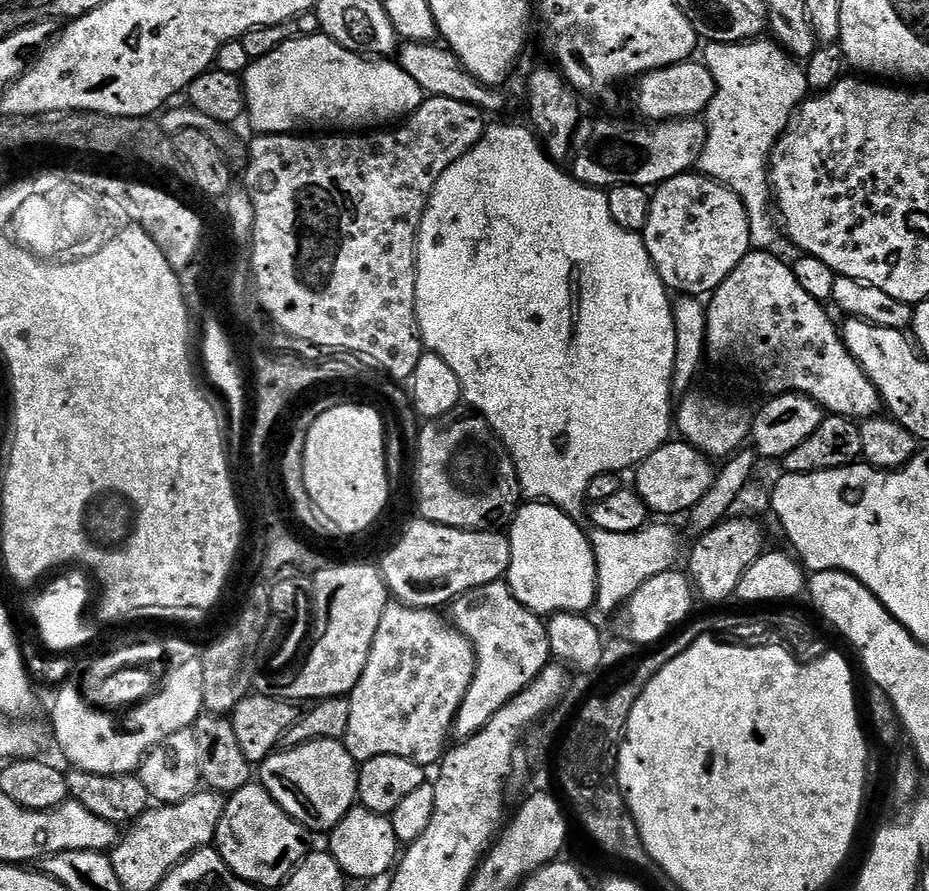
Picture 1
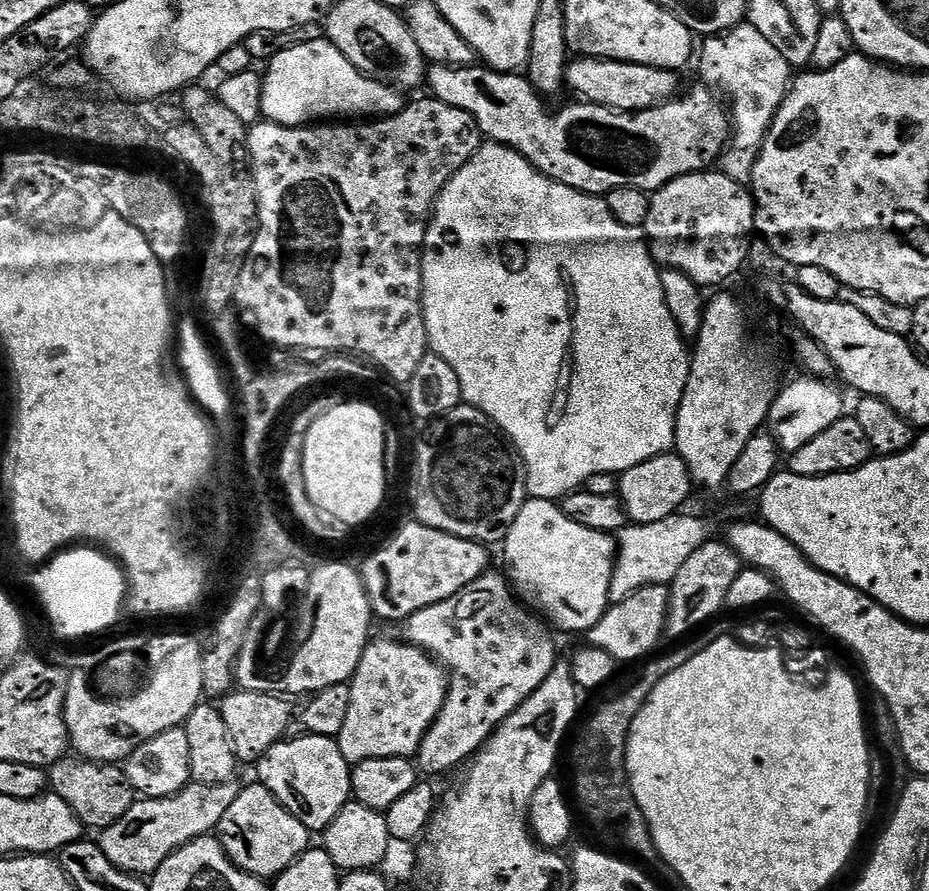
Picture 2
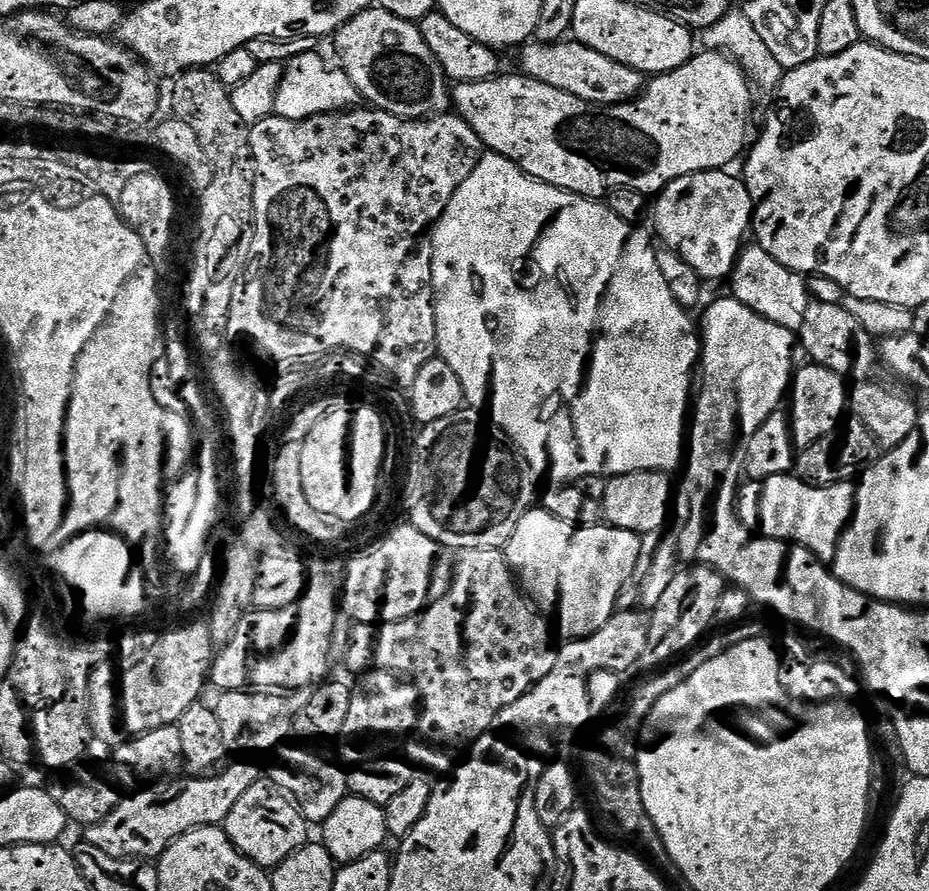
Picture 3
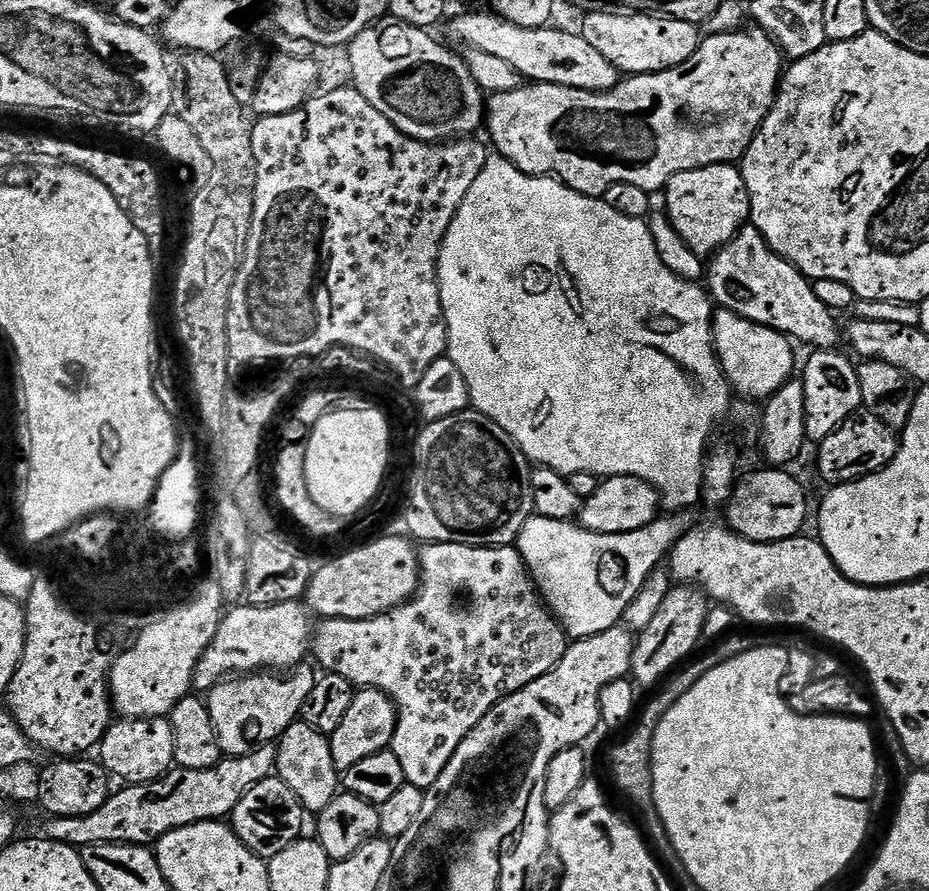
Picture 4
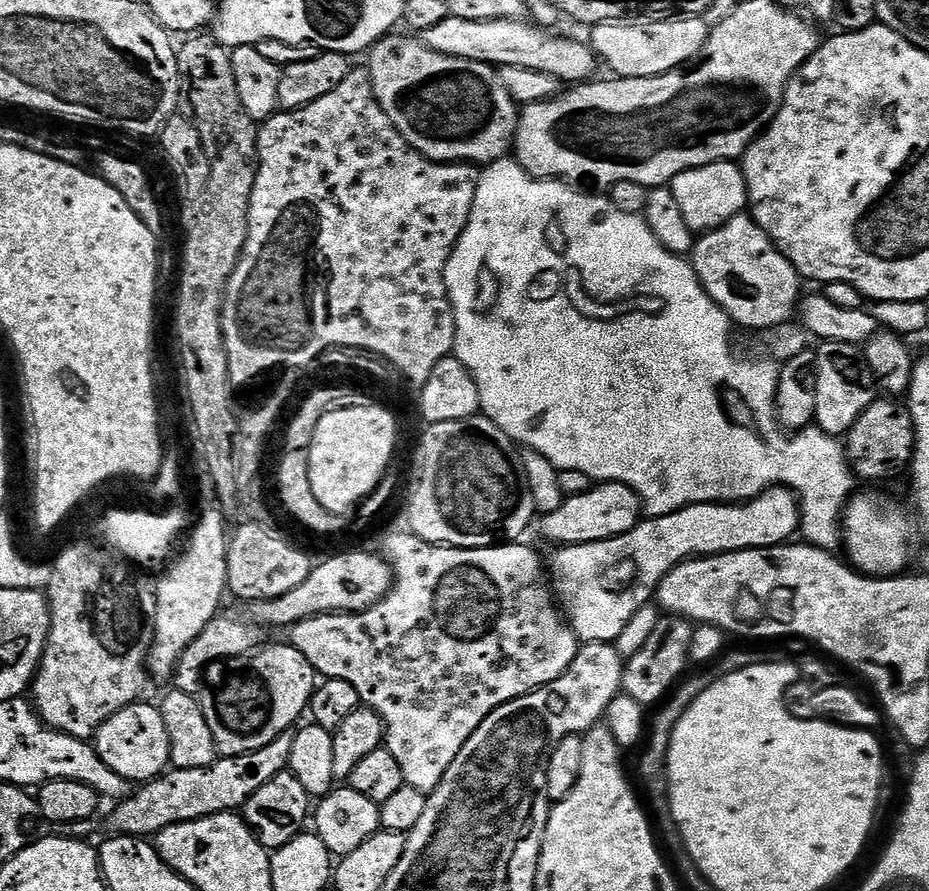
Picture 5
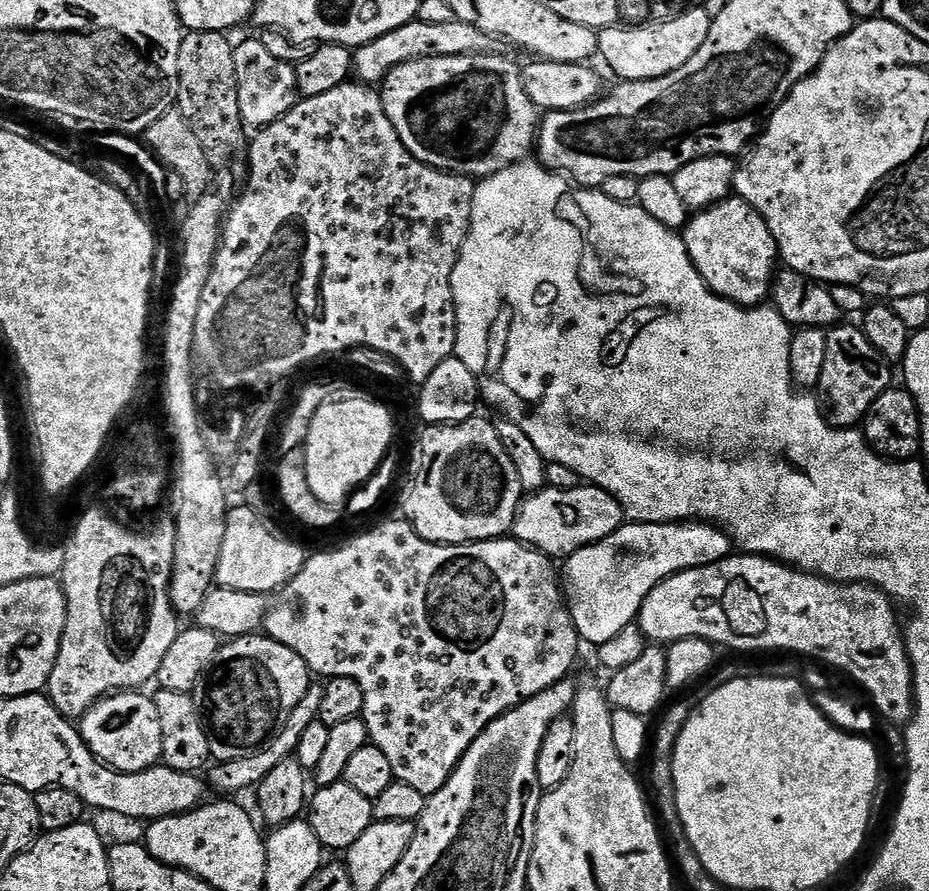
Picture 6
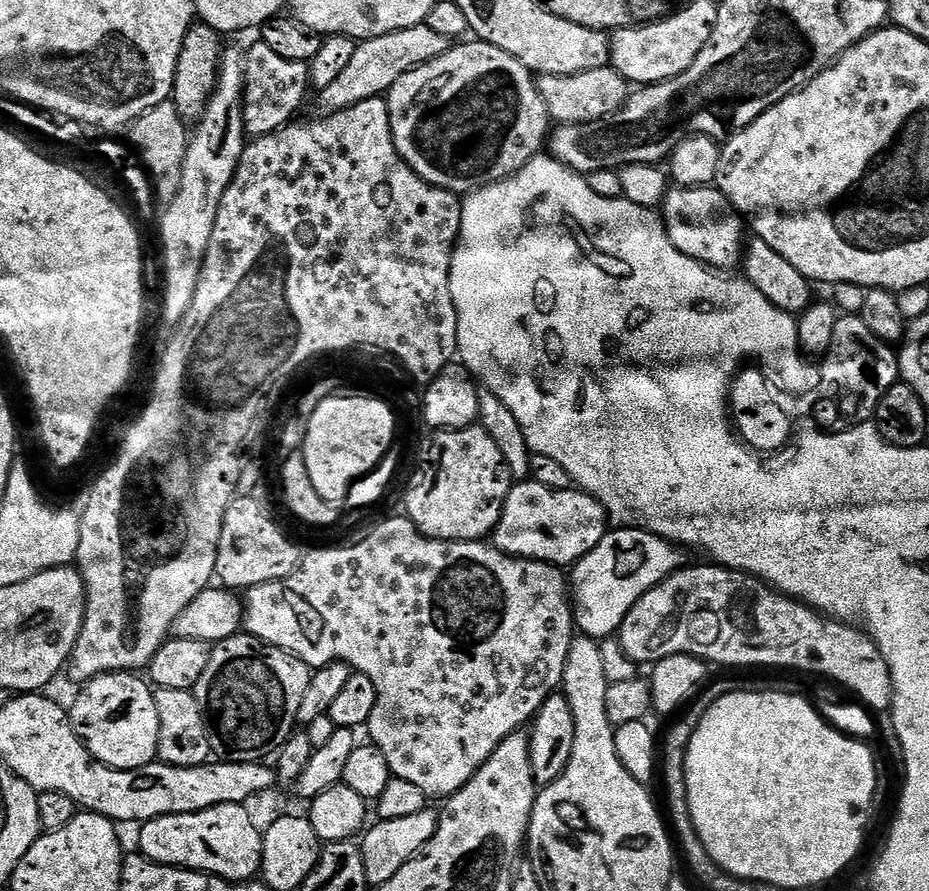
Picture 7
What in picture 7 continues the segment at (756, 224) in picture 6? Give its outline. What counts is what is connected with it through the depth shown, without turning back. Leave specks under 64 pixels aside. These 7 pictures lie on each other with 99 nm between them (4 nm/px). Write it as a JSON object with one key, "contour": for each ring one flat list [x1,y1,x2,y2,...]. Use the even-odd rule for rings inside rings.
{"contour":[[673,187,664,198,662,205,664,228,670,242,682,254,707,264,713,270,732,270,741,263,742,244,740,239,746,232,746,220,736,211,736,207,722,194,719,187,681,188]]}

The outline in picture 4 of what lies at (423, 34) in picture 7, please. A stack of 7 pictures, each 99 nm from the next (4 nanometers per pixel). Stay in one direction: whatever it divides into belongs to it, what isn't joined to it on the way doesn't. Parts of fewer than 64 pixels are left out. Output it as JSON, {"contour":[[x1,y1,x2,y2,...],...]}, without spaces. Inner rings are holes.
{"contour":[[485,10,454,17,448,32,454,39,461,40,464,48,482,50,482,54,494,54,502,58,502,62,510,62,510,66,514,66,514,70,518,70,528,82,561,84,587,92,608,92,620,83,620,69,606,62,606,58,602,58,602,54,598,54,598,50,586,42,583,34,576,33,575,36,572,32,552,27,523,28]]}

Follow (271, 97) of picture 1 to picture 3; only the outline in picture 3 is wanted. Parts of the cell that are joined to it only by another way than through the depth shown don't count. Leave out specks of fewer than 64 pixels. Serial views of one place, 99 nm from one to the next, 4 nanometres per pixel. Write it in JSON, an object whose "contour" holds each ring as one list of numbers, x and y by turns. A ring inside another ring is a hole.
{"contour":[[319,51,304,52,287,61,276,95,275,115,291,120,305,120,311,116,320,116,323,112,343,112,361,99,360,91,343,67,331,68,320,55]]}

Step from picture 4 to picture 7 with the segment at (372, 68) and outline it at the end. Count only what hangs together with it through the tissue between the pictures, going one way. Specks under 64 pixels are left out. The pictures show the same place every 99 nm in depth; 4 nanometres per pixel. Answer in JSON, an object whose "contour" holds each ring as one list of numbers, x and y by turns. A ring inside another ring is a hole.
{"contour":[[468,42,457,43,455,46,449,47,446,54,442,54,438,58,434,58,430,63,423,64,406,74,402,74,402,78,398,78,398,82,394,82,394,86,386,94,388,113,392,123,392,136,396,139,396,149,400,151,400,156,427,184,457,194,471,194,478,188,485,188,498,183,499,180,510,178,518,170,525,168,535,156,541,155,543,148,540,147,543,144,545,147,550,136,548,107,540,93,537,77,526,66,522,66,522,62,518,62,518,58,506,54,506,50,498,50,498,46,483,42,464,43]]}

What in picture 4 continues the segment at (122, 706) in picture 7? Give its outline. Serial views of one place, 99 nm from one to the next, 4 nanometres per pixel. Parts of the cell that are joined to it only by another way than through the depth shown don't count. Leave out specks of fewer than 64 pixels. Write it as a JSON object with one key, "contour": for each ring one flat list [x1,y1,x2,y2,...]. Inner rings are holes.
{"contour":[[163,716,145,720,117,719,109,724,108,732,98,745,99,763,125,785,145,784,165,776,174,764,174,730,171,719]]}

